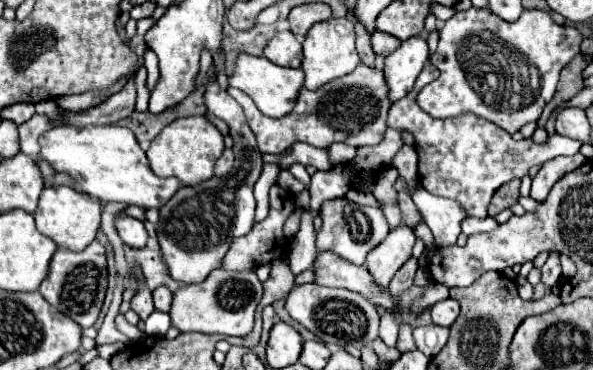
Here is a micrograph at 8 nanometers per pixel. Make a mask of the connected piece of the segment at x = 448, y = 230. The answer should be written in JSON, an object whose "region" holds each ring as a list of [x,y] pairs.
{"region":[[[420,182],[412,194],[412,200],[434,234],[434,248],[446,248],[450,244],[456,244],[456,238],[460,234],[460,222],[466,218],[464,210],[460,210],[460,204],[432,196],[422,188]]]}

